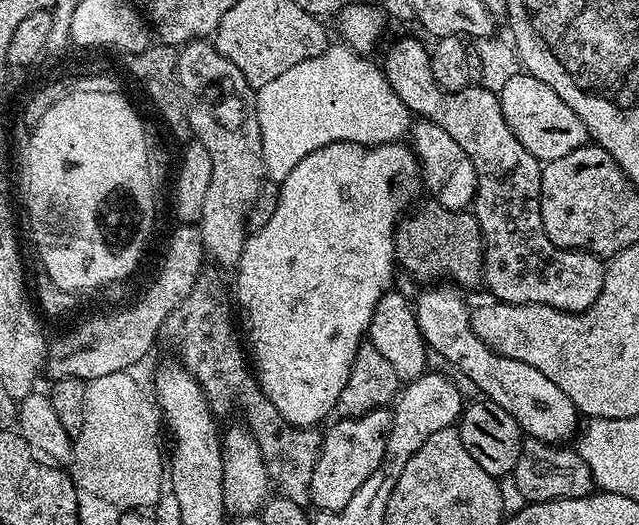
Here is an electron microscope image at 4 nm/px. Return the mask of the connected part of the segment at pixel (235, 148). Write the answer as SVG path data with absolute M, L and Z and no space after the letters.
M196 39L185 44L178 51L178 84L186 100L186 112L193 138L208 149L208 157L212 157L212 181L208 185L208 193L204 193L204 205L200 230L202 246L205 254L210 255L218 263L237 264L238 258L246 244L248 234L248 216L254 198L260 193L262 184L267 182L265 161L262 160L261 125L257 120L257 101L255 88L250 82L219 53L213 42L206 39Z

